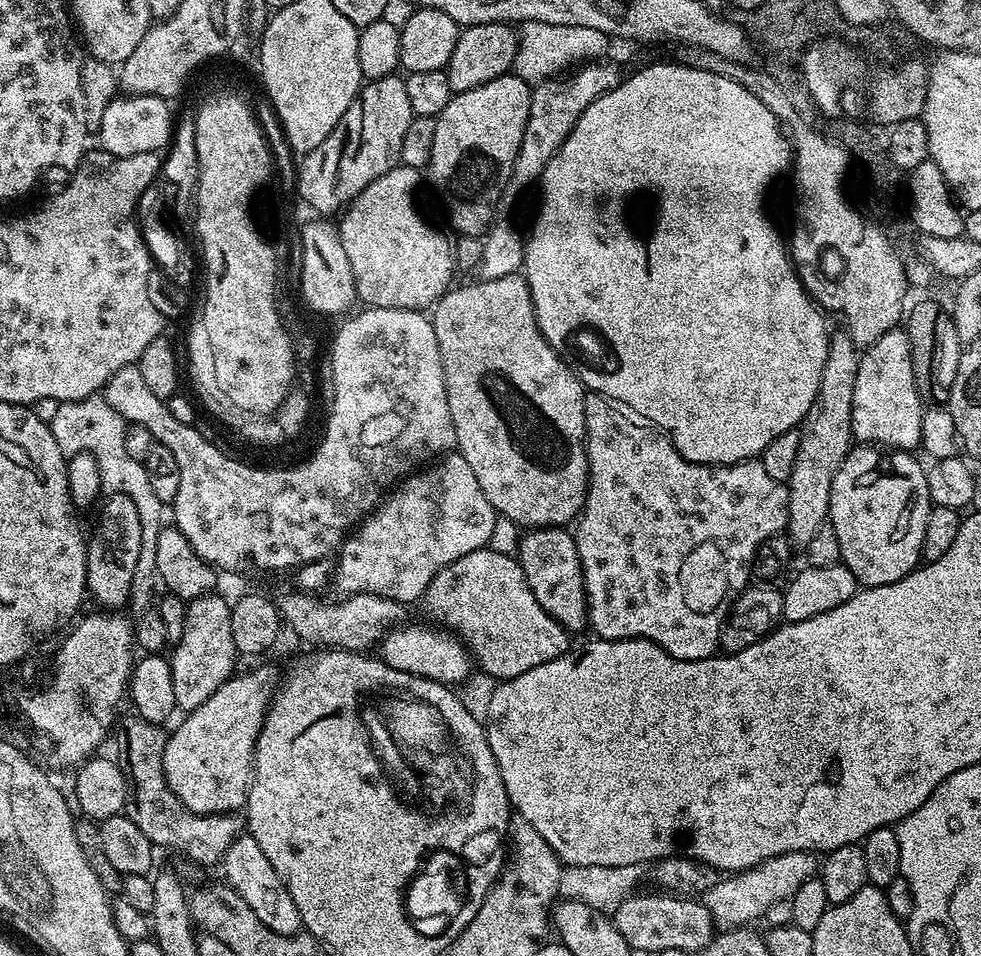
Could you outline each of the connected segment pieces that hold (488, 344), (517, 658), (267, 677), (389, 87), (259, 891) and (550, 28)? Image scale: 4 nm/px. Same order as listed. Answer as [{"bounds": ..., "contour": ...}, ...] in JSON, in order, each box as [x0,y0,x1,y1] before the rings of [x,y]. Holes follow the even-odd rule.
[{"bounds":[430,272,588,530],"contour":[[[520,272],[506,278],[477,279],[475,283],[445,292],[430,312],[442,354],[456,448],[470,462],[482,494],[486,494],[497,514],[510,518],[524,530],[571,525],[584,508],[588,493],[588,455],[584,449],[586,389],[542,338],[530,288]]]},{"bounds":[422,546,569,682],"contour":[[[487,546],[474,550],[470,554],[458,558],[458,562],[450,562],[450,566],[438,570],[438,574],[434,574],[430,586],[426,586],[426,590],[422,597],[422,605],[423,604],[424,612],[429,616],[427,619],[431,621],[433,625],[451,632],[453,636],[457,636],[457,638],[464,643],[464,647],[468,649],[475,667],[479,669],[479,671],[481,668],[486,675],[493,676],[493,681],[496,682],[518,678],[518,674],[526,674],[526,670],[534,670],[534,666],[542,666],[542,662],[550,662],[554,658],[563,656],[569,651],[569,632],[567,632],[557,620],[550,618],[550,614],[546,614],[546,610],[542,610],[542,606],[538,606],[538,598],[534,598],[534,590],[530,590],[530,582],[526,582],[526,574],[522,574],[522,566],[520,565],[519,560],[517,560],[515,556],[498,554],[494,549]]]},{"bounds":[164,668,278,816],"contour":[[[256,668],[253,672],[244,672],[239,676],[239,674],[233,674],[228,677],[228,680],[222,686],[218,686],[218,690],[214,690],[214,694],[210,694],[210,698],[206,698],[206,702],[202,702],[202,706],[198,706],[193,710],[193,712],[187,713],[183,717],[184,721],[181,722],[180,725],[177,726],[176,729],[171,729],[168,741],[166,742],[166,750],[164,751],[164,773],[166,774],[166,782],[170,786],[170,790],[174,790],[174,794],[180,801],[182,802],[182,806],[186,806],[191,812],[197,812],[198,814],[202,814],[205,816],[206,814],[218,814],[219,812],[230,812],[233,814],[239,813],[241,809],[245,807],[248,803],[248,785],[252,782],[252,755],[254,754],[254,750],[256,749],[256,739],[258,738],[258,734],[262,730],[262,726],[264,725],[264,716],[268,713],[268,706],[272,702],[272,697],[278,687],[278,672],[276,676],[276,672],[272,668]]]},{"bounds":[336,74,413,202],"contour":[[[396,74],[367,81],[360,89],[358,104],[359,110],[365,114],[361,144],[352,153],[352,167],[344,170],[341,176],[345,185],[339,188],[340,194],[336,200],[340,202],[351,202],[372,182],[398,167],[402,134],[406,134],[406,126],[410,126],[413,118],[404,80]]]},{"bounds":[223,834,301,936],"contour":[[[241,834],[233,842],[230,850],[226,850],[224,855],[223,868],[223,879],[240,895],[242,902],[246,902],[246,906],[250,906],[250,910],[254,910],[256,917],[260,921],[266,922],[266,926],[270,926],[270,930],[274,930],[274,934],[295,936],[301,931],[298,906],[294,906],[294,898],[290,898],[290,890],[286,890],[286,886],[282,886],[282,878],[278,878],[278,870],[274,870],[274,866],[270,866],[266,854],[262,854],[258,842],[254,842],[252,836]]]},{"bounds":[515,19,610,82],"contour":[[[529,19],[518,28],[520,45],[516,51],[515,75],[529,82],[550,80],[553,76],[567,73],[577,66],[596,62],[608,48],[610,37],[596,29],[581,26],[554,26],[549,22]],[[522,25],[522,26],[521,26]]]}]

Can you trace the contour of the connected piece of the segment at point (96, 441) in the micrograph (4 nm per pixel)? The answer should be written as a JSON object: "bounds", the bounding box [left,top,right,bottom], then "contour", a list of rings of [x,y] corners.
{"bounds":[50,394,166,566],"contour":[[[100,394],[87,396],[84,400],[66,400],[57,403],[55,408],[56,413],[50,416],[50,427],[54,442],[58,442],[58,450],[62,450],[65,458],[87,452],[98,466],[101,489],[111,495],[126,494],[126,498],[134,502],[138,518],[142,522],[142,550],[138,554],[138,562],[141,566],[151,566],[154,562],[154,550],[158,546],[158,534],[166,524],[166,505],[162,498],[154,495],[143,463],[130,458],[126,451],[126,422],[118,414],[118,410],[107,404]]]}

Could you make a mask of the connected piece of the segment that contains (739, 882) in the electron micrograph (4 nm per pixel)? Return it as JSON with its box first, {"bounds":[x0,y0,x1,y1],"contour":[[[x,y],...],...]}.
{"bounds":[702,852,818,930],"contour":[[[783,852],[766,862],[744,872],[734,872],[717,879],[710,890],[706,890],[702,903],[710,910],[712,923],[717,929],[731,930],[751,925],[751,920],[764,916],[775,904],[791,901],[794,890],[802,882],[813,879],[818,872],[818,860],[811,852]]]}

